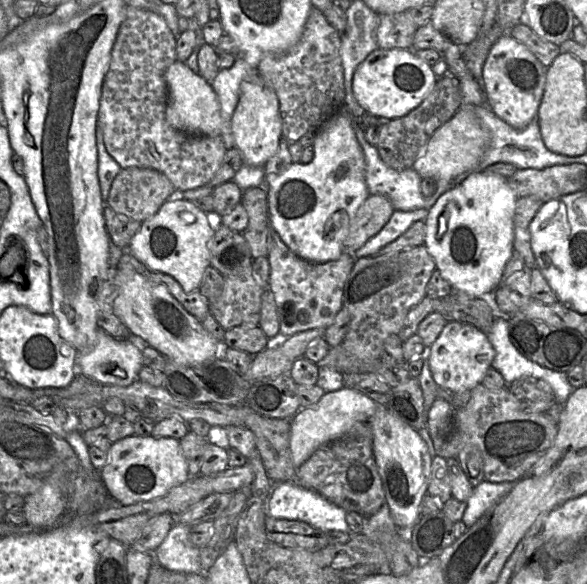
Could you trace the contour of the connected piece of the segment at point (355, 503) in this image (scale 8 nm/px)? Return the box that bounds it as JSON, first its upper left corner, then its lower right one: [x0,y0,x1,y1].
[298,423,386,516]

